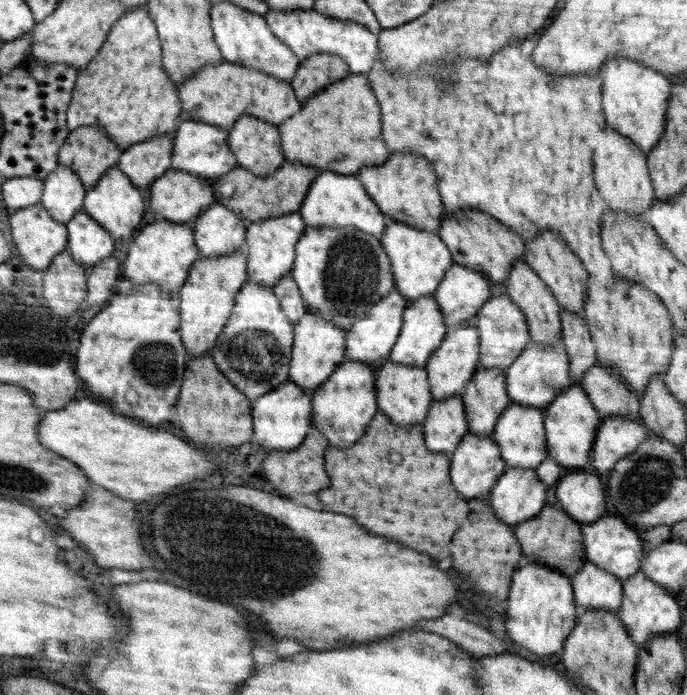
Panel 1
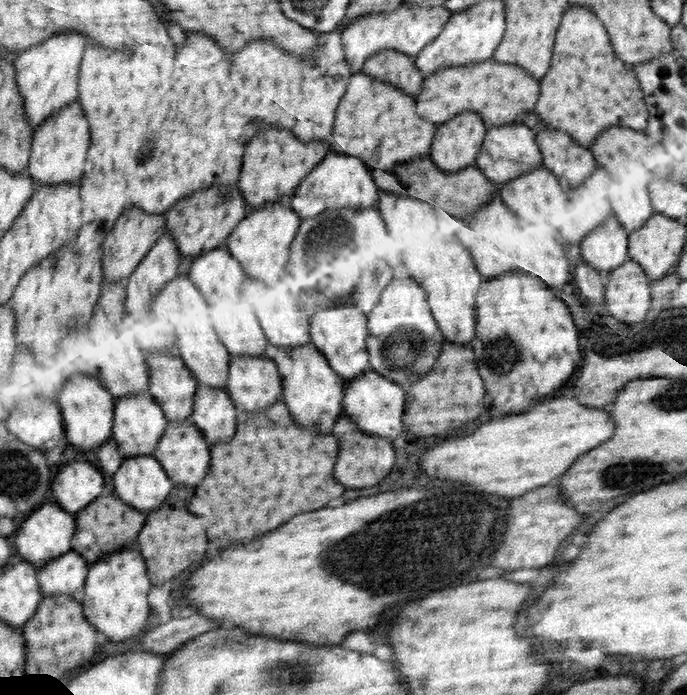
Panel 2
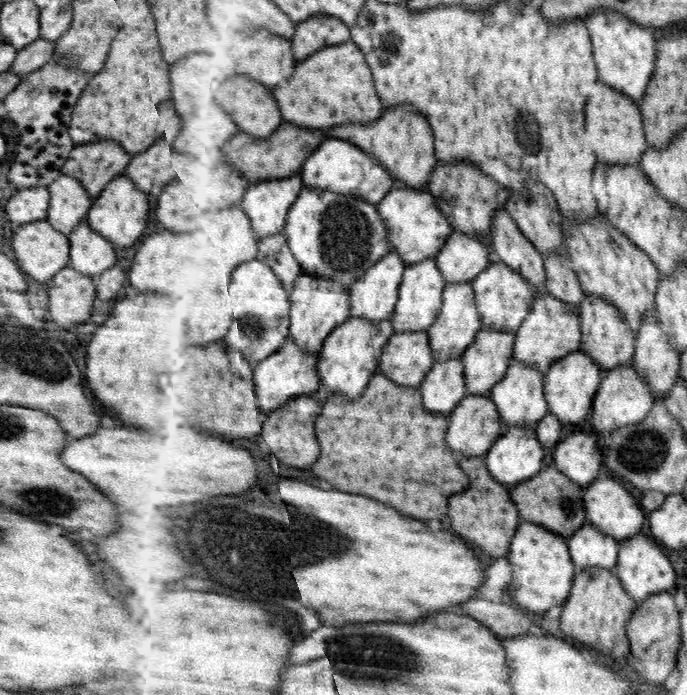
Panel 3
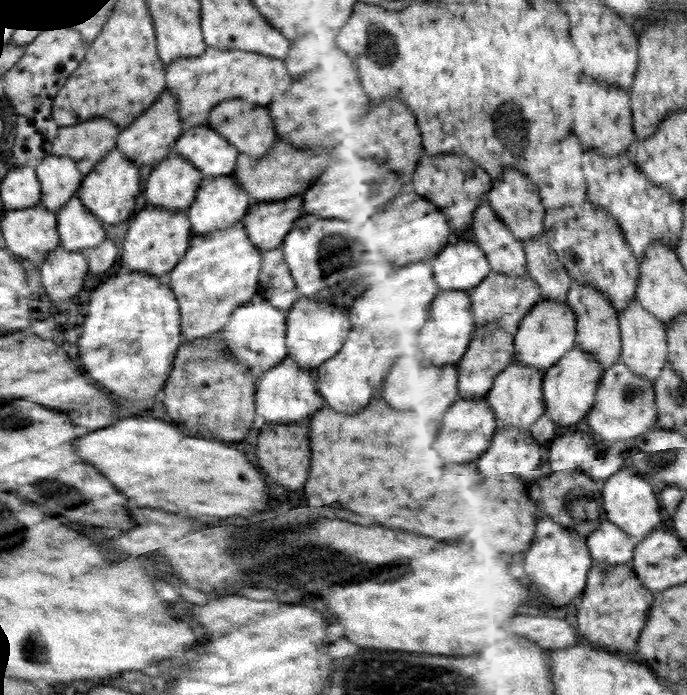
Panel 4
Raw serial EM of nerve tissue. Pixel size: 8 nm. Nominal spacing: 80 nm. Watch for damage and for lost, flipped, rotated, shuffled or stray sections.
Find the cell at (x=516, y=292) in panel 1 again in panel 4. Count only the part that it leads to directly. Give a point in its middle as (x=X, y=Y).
(x=506, y=254)

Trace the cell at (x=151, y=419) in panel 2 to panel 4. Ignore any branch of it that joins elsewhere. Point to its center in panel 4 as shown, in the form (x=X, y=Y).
(x=517, y=400)

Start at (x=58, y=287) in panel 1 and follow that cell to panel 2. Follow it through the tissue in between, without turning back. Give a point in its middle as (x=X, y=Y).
(x=627, y=292)

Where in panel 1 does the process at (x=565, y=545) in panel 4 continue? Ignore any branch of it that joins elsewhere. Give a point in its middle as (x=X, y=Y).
(x=542, y=608)

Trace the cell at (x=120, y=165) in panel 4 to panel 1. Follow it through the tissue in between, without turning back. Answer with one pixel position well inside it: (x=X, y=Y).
(x=114, y=202)

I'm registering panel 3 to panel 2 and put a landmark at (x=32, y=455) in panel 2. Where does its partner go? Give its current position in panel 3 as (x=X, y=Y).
(x=624, y=437)

